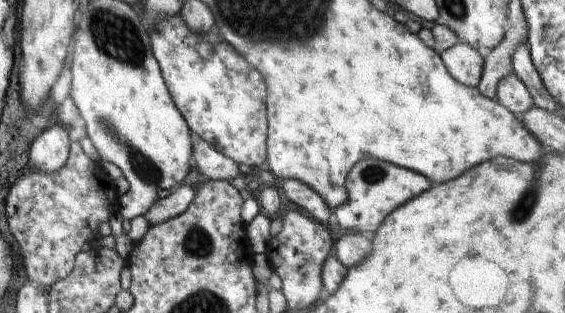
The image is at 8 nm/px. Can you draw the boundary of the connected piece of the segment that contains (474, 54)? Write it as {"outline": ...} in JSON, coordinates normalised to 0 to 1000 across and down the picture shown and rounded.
{"outline":[[[807,137],[802,150],[782,163],[779,179],[805,259],[835,281],[848,272],[857,185],[828,137]]]}

